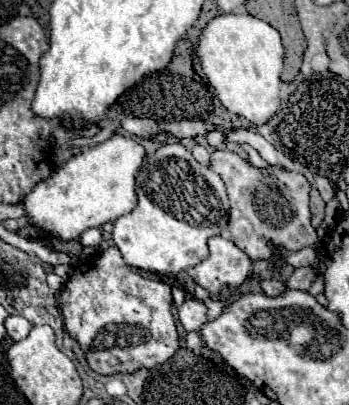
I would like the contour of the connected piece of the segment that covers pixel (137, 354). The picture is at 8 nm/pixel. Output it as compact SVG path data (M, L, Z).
M116 246L106 248L90 268L76 270L58 296L58 306L64 316L66 332L84 350L88 366L98 374L128 374L140 368L156 368L174 356L178 350L178 334L172 314L170 286L160 280L142 276L136 268L130 268Z

